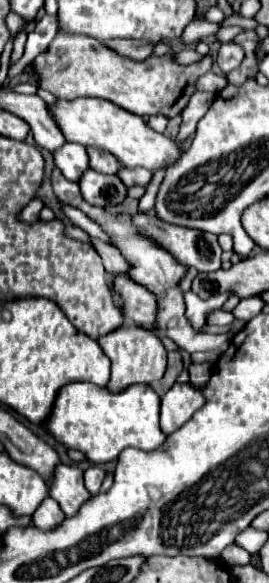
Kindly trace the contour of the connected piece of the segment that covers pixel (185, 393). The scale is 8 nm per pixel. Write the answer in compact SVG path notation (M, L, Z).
M174 384L162 398L160 408L160 428L164 434L172 434L184 422L192 418L192 414L204 406L204 398L200 390L190 384Z

